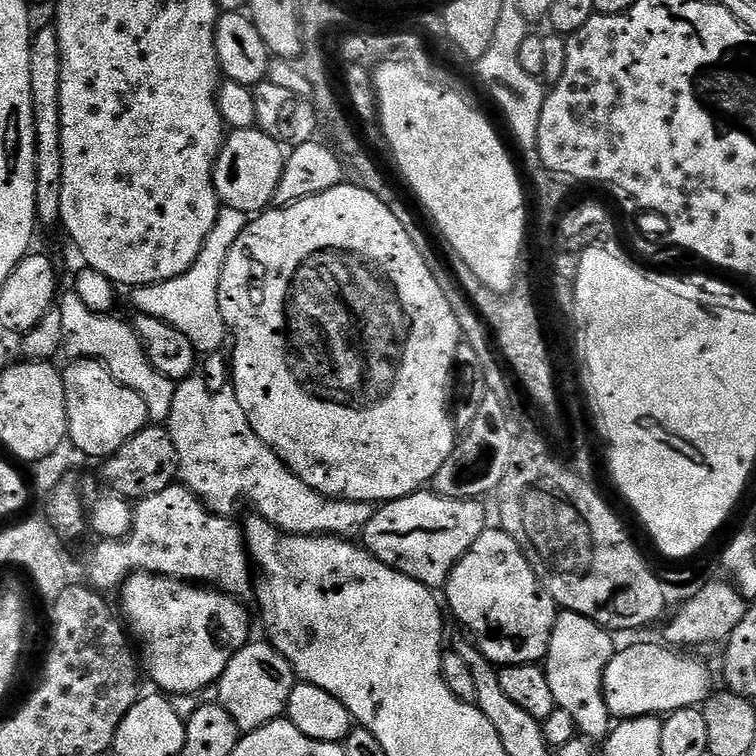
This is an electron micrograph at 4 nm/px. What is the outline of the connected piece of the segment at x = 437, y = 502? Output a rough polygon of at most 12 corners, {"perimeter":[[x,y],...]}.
{"perimeter":[[432,490],[373,511],[363,547],[443,589],[486,530],[480,500]]}

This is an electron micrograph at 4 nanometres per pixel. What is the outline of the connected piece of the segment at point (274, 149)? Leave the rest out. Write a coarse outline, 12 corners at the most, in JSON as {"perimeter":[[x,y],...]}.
{"perimeter":[[229,131],[214,168],[221,205],[273,207],[284,145]]}

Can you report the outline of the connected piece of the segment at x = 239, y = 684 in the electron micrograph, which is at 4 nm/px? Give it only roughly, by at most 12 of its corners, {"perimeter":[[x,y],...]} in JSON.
{"perimeter":[[267,642],[220,676],[218,703],[241,733],[281,719],[298,683]]}

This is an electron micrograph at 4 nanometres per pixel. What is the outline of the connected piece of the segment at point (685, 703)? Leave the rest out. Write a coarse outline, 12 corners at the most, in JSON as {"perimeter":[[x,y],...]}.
{"perimeter":[[658,646],[615,651],[603,676],[618,720],[701,707],[704,663]]}

